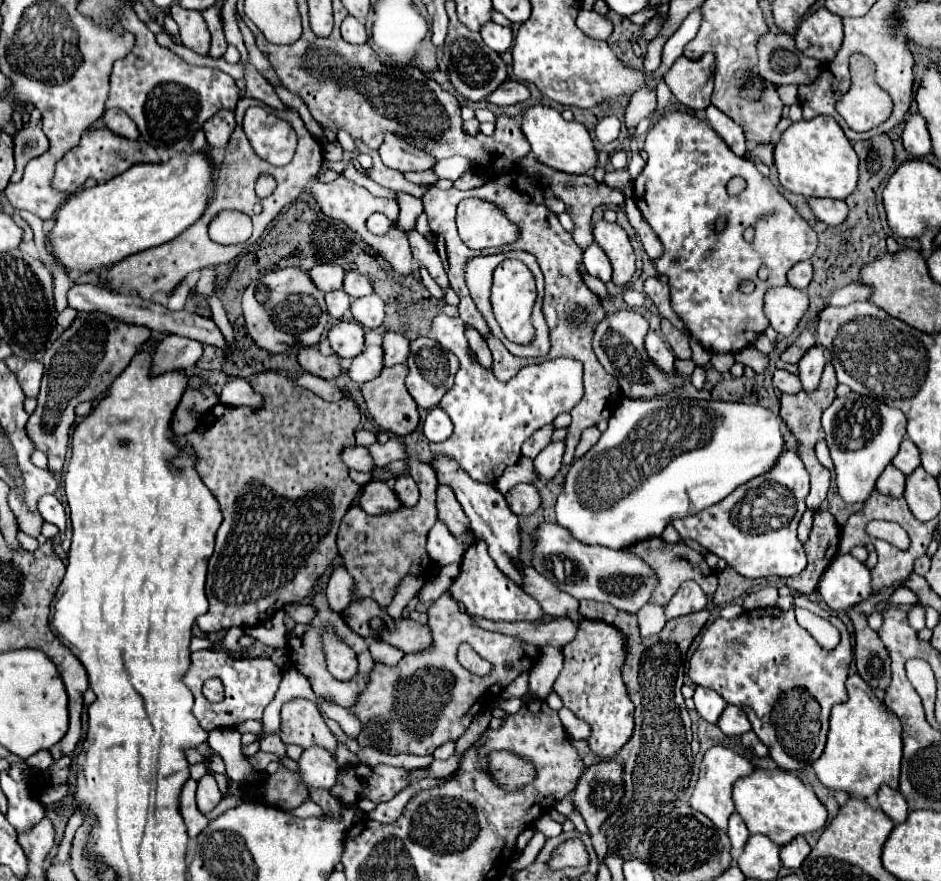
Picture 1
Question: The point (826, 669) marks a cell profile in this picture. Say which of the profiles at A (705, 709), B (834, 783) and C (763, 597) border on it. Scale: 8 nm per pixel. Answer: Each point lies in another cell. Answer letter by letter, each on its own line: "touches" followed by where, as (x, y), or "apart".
A: touches (714, 691)
B: touches (829, 720)
C: touches (759, 607)

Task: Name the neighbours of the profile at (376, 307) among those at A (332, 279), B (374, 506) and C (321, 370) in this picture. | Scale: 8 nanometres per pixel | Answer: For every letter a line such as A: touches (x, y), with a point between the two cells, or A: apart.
A: apart
B: apart
C: apart

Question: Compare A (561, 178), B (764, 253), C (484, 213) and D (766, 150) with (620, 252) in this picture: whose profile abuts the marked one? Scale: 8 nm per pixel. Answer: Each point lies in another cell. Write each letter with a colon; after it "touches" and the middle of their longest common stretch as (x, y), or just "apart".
A: touches (592, 233)
B: apart
C: apart
D: apart

